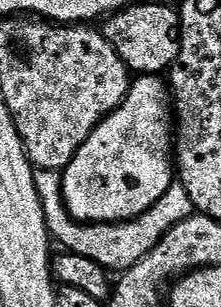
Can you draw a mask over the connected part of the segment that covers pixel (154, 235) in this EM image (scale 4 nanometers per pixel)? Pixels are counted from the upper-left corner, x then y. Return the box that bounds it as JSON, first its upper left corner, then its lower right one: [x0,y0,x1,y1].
[34,169,195,272]

